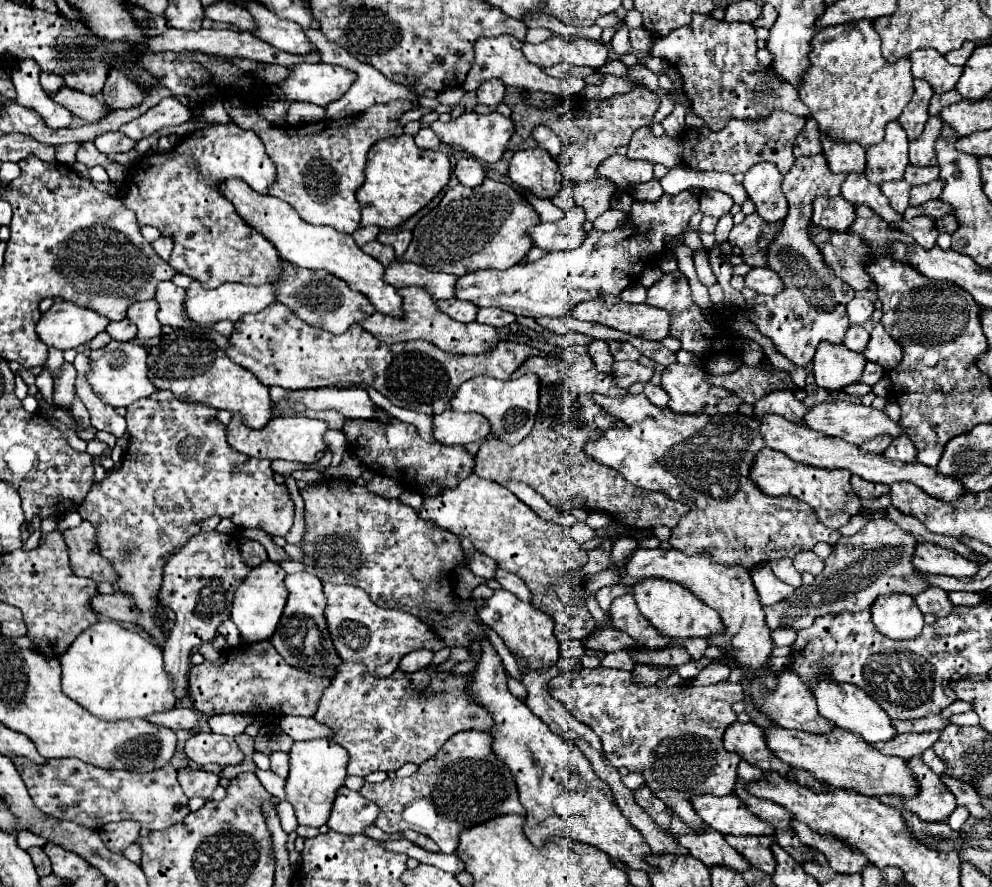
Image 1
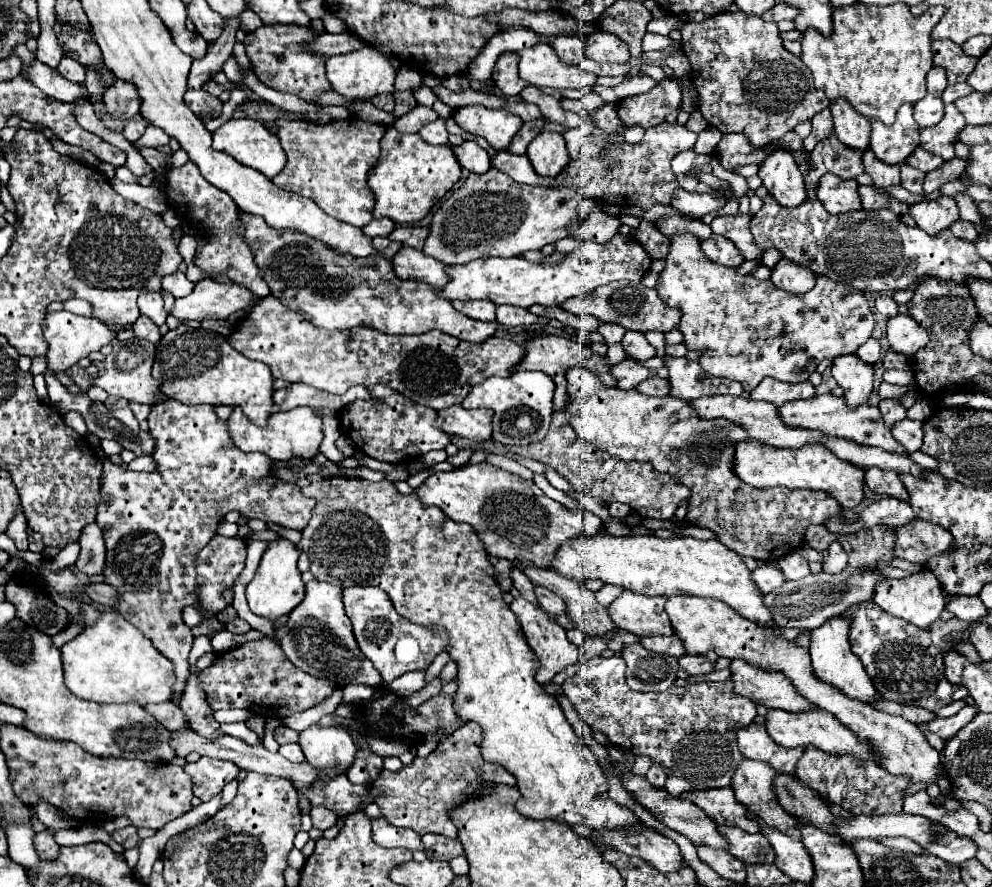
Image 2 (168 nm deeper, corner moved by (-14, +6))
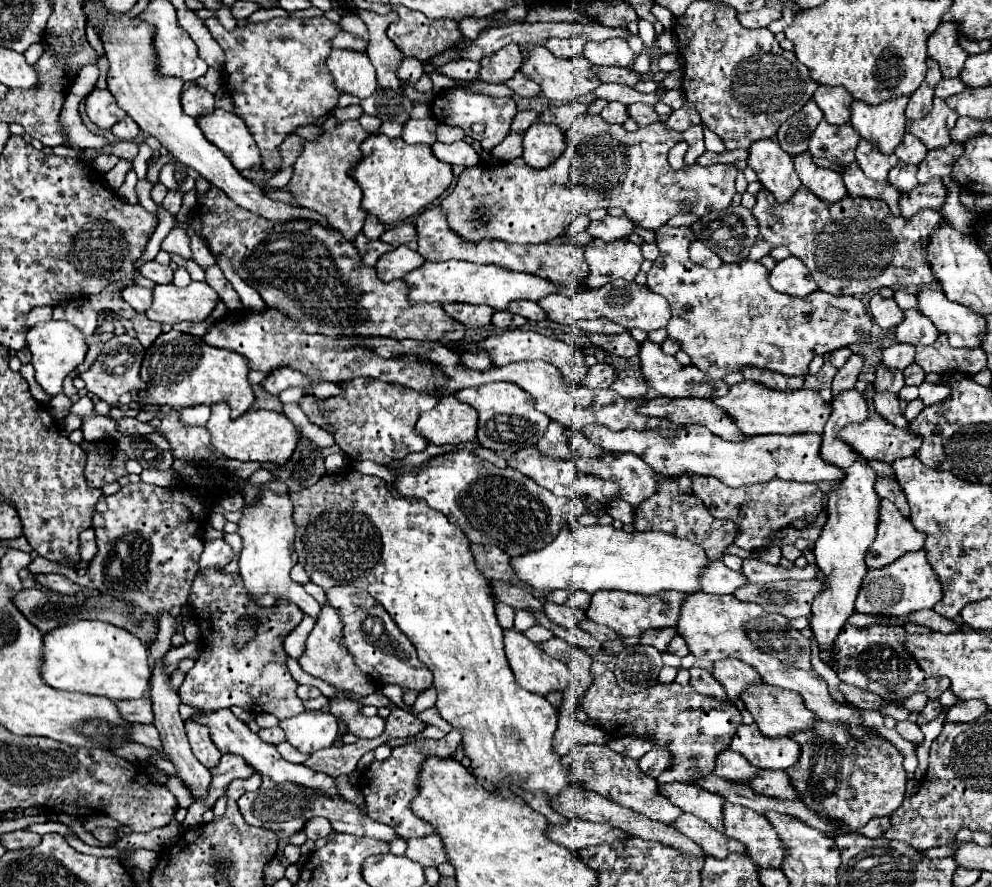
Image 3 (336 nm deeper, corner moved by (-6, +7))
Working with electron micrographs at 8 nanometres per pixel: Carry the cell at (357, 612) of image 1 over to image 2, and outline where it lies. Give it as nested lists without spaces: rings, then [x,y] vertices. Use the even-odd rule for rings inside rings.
[[[374,586],[344,588],[344,606],[352,622],[354,636],[356,636],[360,650],[364,652],[368,660],[372,660],[374,668],[380,672],[386,684],[390,684],[392,680],[400,678],[402,674],[410,670],[428,668],[432,660],[436,658],[436,654],[440,654],[450,642],[446,630],[438,626],[420,626],[400,616],[394,610],[388,594]]]

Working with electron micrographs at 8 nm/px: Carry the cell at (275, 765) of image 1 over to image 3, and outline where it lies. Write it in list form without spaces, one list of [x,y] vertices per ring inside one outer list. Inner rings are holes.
[[[288,741],[280,743],[280,745],[278,745],[278,751],[280,751],[280,755],[282,755],[286,761],[290,761],[290,763],[304,763],[304,761],[310,757],[308,753],[300,753],[298,749],[294,749]]]

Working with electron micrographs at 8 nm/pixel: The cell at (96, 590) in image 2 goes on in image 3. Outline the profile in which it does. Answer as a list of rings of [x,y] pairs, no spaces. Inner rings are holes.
[[[54,573],[34,575],[34,581],[40,583],[42,587],[48,587],[48,589],[58,591],[62,595],[76,595],[80,591],[80,587],[74,581],[70,581],[68,577],[64,577],[64,575],[54,575]]]

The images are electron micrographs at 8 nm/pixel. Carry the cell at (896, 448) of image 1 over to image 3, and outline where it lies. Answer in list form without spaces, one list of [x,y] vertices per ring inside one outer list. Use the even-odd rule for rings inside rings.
[[[876,391],[874,393],[874,407],[876,411],[886,419],[890,421],[892,425],[900,427],[900,429],[908,429],[908,421],[904,419],[902,415],[902,409],[900,409],[900,399],[898,395],[890,393],[890,391]]]

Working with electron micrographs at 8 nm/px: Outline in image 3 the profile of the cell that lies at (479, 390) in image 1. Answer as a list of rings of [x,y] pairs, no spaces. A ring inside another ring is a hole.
[[[486,383],[482,387],[468,387],[460,389],[456,397],[462,403],[468,403],[478,413],[478,437],[476,441],[492,451],[518,451],[536,445],[550,419],[534,409],[534,399],[514,383]]]

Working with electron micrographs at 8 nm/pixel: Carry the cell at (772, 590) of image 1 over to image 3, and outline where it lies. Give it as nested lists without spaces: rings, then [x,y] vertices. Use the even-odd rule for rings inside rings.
[[[710,561],[710,565],[706,565],[700,573],[700,587],[704,593],[714,593],[714,595],[734,593],[734,589],[746,583],[748,581],[742,575],[742,571],[732,571],[722,561]]]

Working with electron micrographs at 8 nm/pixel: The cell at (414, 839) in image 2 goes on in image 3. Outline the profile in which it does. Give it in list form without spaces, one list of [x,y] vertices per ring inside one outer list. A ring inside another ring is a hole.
[[[262,777],[262,783],[256,791],[244,793],[238,799],[238,807],[240,807],[240,813],[242,813],[242,817],[248,825],[274,831],[278,835],[278,841],[302,831],[306,821],[310,821],[314,817],[326,817],[332,823],[332,829],[336,833],[364,835],[364,837],[374,837],[374,839],[382,839],[382,841],[390,841],[390,839],[396,837],[394,829],[390,829],[382,823],[376,823],[370,817],[362,815],[360,809],[354,803],[346,801],[340,795],[338,797],[328,797],[320,791],[306,789],[302,785],[296,785],[296,783],[274,783],[268,777]]]

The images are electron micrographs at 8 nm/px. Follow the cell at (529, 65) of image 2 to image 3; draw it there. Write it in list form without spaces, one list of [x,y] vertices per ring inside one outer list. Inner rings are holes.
[[[540,45],[534,47],[528,55],[528,59],[522,63],[522,73],[532,77],[540,85],[542,93],[554,101],[576,101],[578,97],[592,93],[600,85],[600,79],[596,77],[596,73],[592,69],[594,69],[594,65],[582,55],[570,57],[570,59],[558,59],[546,47],[540,47]]]

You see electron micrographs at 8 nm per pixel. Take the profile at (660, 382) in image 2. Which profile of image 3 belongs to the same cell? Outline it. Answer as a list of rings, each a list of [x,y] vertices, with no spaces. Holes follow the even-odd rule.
[[[624,377],[624,379],[616,379],[610,385],[612,391],[616,391],[620,397],[624,399],[638,399],[644,397],[648,391],[648,385],[644,379],[636,379],[636,377]]]

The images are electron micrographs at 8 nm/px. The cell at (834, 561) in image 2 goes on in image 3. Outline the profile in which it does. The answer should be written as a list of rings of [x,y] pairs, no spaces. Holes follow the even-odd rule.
[[[746,559],[742,573],[746,575],[750,583],[768,583],[768,581],[778,581],[778,579],[812,579],[818,575],[818,567],[808,565],[804,569],[798,569],[798,567],[784,569],[780,565],[774,567],[774,565],[762,563],[758,559]]]

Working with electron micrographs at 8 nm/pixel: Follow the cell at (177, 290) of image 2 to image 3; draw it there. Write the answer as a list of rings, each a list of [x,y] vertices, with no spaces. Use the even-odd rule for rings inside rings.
[[[150,261],[150,263],[144,263],[140,267],[140,273],[146,279],[154,281],[154,283],[172,283],[172,269],[170,269],[170,265],[160,265],[156,261]]]

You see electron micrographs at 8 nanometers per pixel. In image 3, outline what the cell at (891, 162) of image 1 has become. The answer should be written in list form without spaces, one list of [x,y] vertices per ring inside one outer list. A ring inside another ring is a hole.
[[[892,97],[878,105],[864,101],[850,103],[850,125],[866,137],[868,141],[878,143],[882,153],[892,153],[892,149],[902,141],[906,133],[906,109],[908,97]]]

